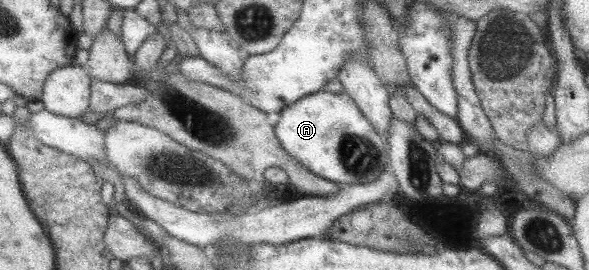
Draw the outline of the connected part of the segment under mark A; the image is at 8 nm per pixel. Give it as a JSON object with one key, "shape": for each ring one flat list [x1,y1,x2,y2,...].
{"shape":[[320,90,298,99,279,112,279,120,273,126,273,130,280,145,290,157,296,159,310,173,337,184,372,183,378,179,385,168,389,167,389,151,384,137,364,117,364,114,356,107,356,103,353,103,345,92,329,93]]}

